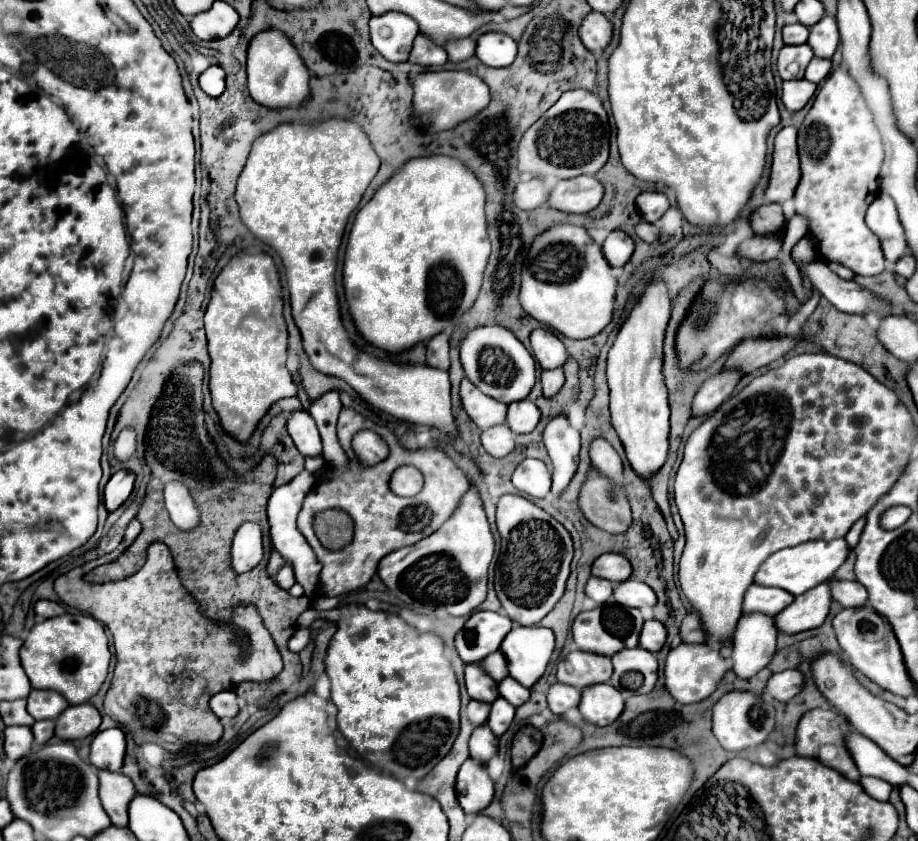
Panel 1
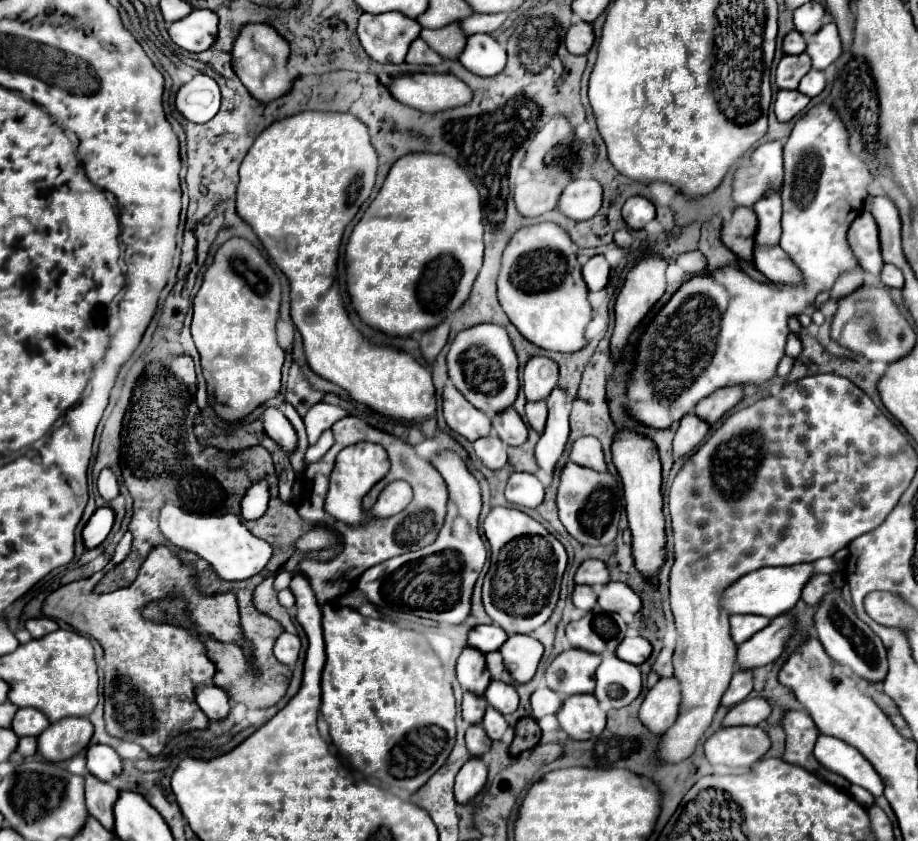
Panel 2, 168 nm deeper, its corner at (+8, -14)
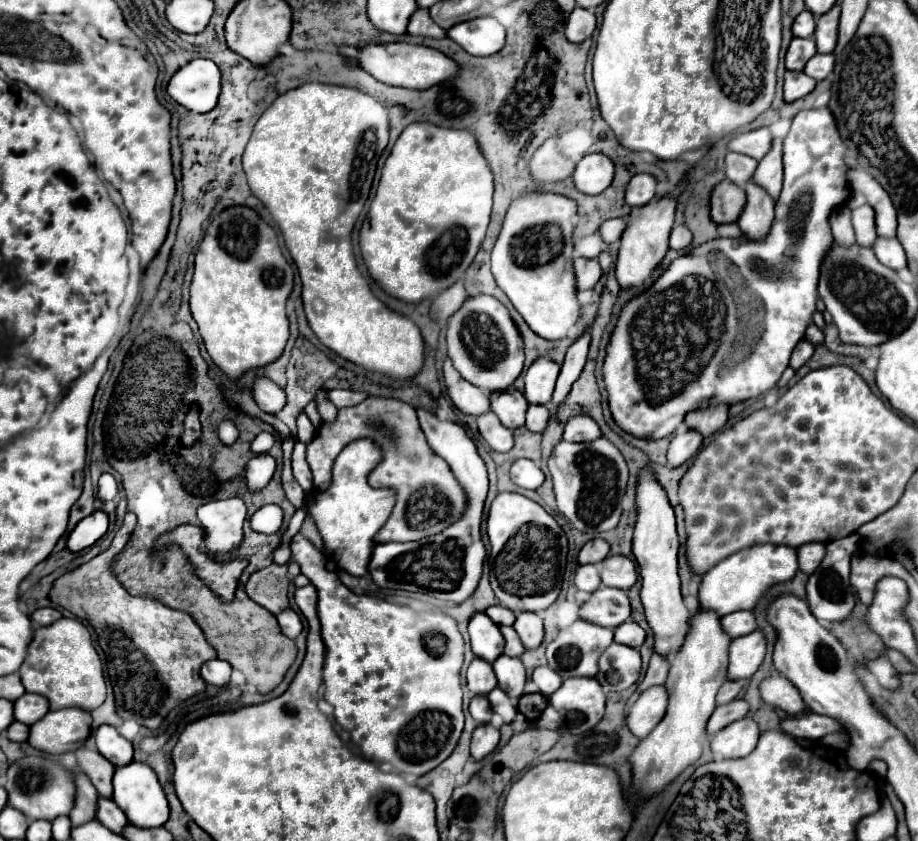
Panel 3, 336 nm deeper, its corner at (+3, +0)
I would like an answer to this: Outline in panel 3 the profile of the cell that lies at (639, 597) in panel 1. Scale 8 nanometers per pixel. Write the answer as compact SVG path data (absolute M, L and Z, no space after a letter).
M609 556L601 564L597 564L601 572L601 582L609 588L629 590L637 582L635 564L625 556Z

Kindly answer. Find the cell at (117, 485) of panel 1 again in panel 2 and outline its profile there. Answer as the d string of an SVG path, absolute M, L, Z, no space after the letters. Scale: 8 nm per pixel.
M98 508L82 530L84 548L92 550L100 546L106 540L108 532L112 530L112 524L114 524L114 512L110 508Z

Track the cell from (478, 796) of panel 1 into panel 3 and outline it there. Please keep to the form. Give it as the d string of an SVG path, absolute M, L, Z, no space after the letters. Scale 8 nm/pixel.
M491 724L477 726L471 738L471 758L475 762L483 760L497 748L497 744L499 744L499 730L495 730Z

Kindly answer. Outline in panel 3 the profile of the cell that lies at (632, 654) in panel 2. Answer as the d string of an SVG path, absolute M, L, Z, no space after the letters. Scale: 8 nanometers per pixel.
M623 622L615 628L615 642L625 644L631 648L639 648L645 642L645 630L635 622Z

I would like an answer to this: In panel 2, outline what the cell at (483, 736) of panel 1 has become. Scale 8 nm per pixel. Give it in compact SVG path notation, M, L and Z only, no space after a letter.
M480 724L468 726L468 730L466 730L466 746L468 746L468 752L472 756L482 756L490 748L490 744L492 744L492 740L488 738L488 734L484 732L484 728Z

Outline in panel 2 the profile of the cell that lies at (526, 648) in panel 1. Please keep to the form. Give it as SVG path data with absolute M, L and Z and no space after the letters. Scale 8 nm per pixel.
M516 634L502 644L500 652L504 656L506 670L510 670L514 682L520 684L520 682L528 682L534 676L544 646L528 634Z

